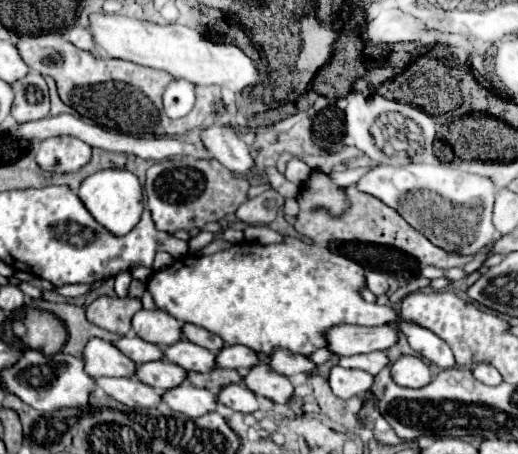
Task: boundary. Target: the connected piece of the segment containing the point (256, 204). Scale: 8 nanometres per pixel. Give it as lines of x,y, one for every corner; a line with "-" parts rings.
264,191
262,195
248,199
236,209
236,217
248,225
268,225
274,221
278,207
284,203
284,197
276,191

